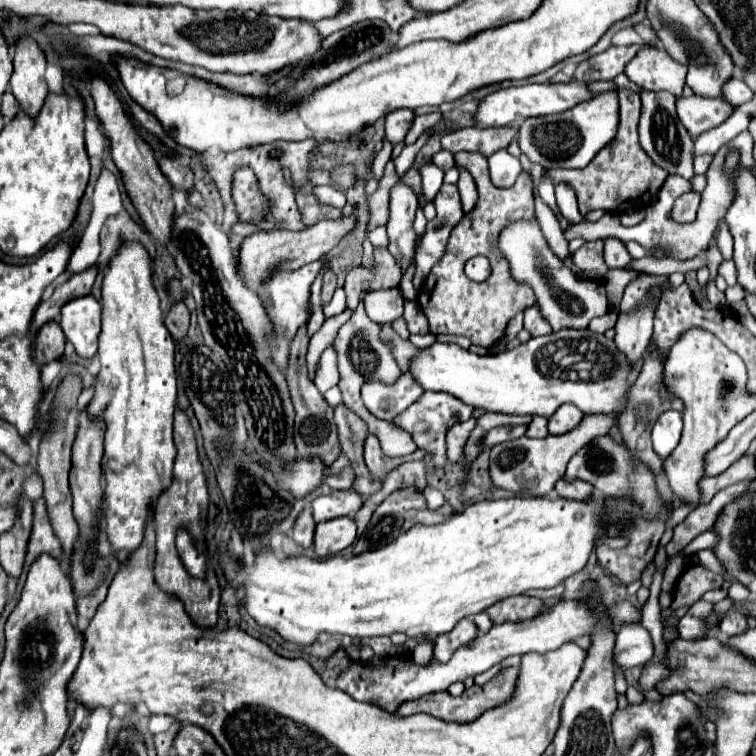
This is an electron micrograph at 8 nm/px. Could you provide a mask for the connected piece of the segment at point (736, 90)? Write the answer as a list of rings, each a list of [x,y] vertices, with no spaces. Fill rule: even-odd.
[[[731,77],[721,89],[721,97],[731,105],[739,107],[743,105],[743,101],[749,101],[753,97],[753,91],[747,87],[747,83],[741,77]]]

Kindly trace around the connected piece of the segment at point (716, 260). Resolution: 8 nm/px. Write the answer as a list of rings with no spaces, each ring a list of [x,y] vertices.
[[[715,239],[711,241],[709,249],[705,251],[705,257],[707,257],[707,267],[709,267],[709,271],[711,271],[711,275],[715,277],[715,275],[717,275],[717,267],[719,267],[721,261],[723,261],[723,257],[721,257],[721,253],[719,253],[719,249],[717,249],[717,241],[715,241]]]

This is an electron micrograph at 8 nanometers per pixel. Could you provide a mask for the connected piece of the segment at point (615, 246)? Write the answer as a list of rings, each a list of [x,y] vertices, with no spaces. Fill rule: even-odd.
[[[605,239],[605,263],[607,267],[617,267],[617,269],[627,269],[631,263],[631,255],[627,253],[625,245],[619,239]]]

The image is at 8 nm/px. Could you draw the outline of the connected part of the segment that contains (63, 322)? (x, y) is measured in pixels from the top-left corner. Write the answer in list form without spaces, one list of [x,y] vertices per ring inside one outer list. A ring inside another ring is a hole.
[[[93,295],[71,299],[61,309],[59,325],[63,327],[65,337],[73,343],[77,355],[91,359],[97,353],[101,333],[101,303]]]

